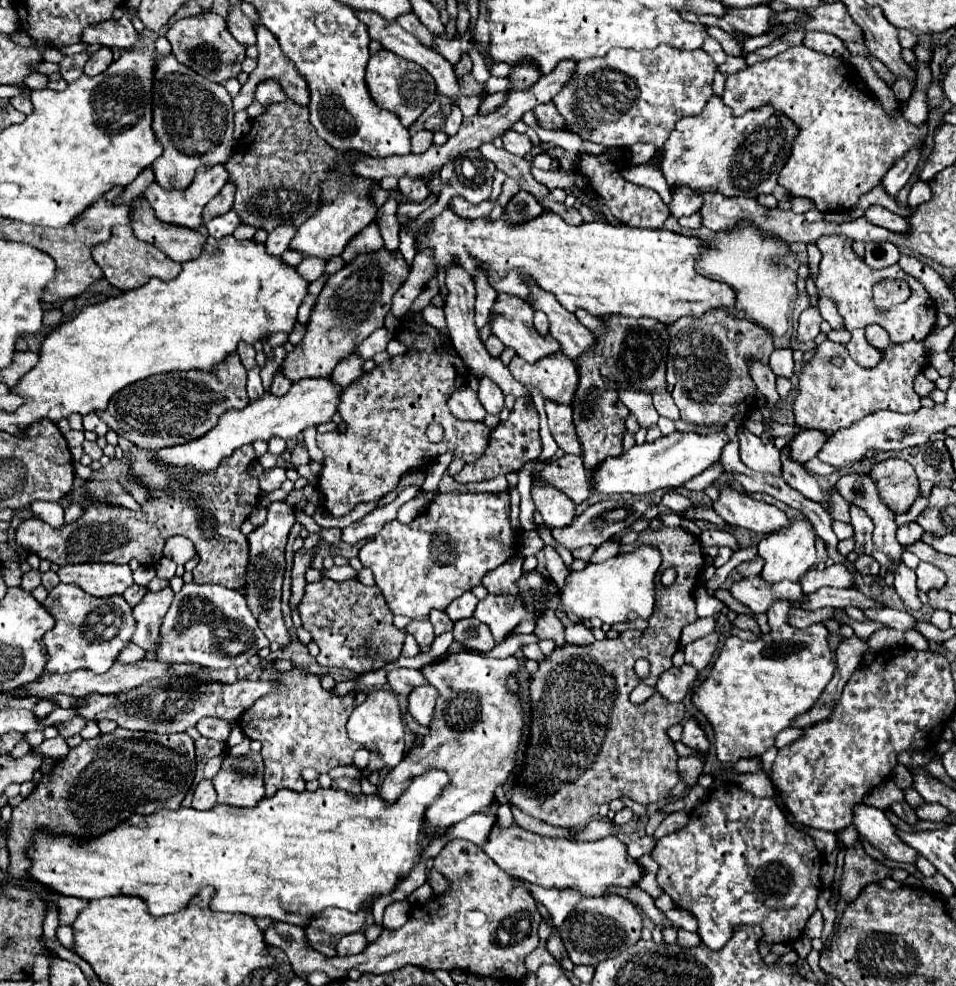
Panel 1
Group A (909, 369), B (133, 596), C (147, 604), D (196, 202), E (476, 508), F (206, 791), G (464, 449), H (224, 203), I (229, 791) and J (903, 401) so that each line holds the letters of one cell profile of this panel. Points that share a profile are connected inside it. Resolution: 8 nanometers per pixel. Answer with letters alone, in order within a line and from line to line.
A J
B
C
D
E
F
G
H
I

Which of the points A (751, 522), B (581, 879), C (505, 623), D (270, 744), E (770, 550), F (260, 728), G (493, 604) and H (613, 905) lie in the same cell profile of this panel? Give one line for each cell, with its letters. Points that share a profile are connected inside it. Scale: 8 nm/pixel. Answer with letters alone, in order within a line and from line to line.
A
B
C G
D F
E
H

